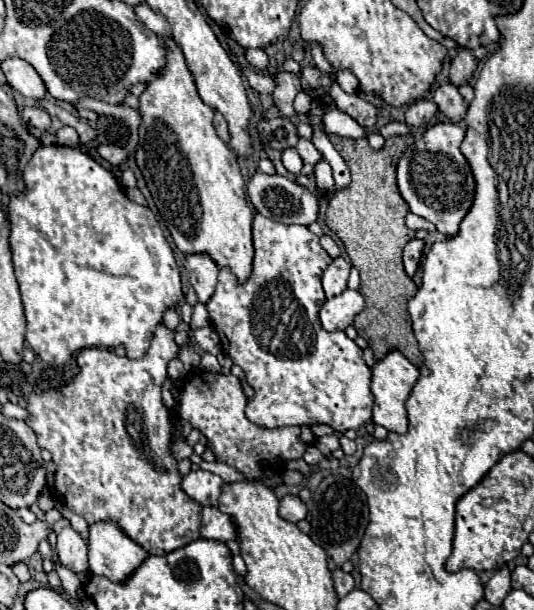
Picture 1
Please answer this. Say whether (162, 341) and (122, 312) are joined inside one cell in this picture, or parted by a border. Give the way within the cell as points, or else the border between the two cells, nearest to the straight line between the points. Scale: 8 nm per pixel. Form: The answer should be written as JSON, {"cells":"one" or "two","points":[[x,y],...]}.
{"cells":"two","points":[[127,355],[129,358],[132,359],[142,358],[147,353],[147,350],[150,348],[150,343],[153,339],[156,327],[160,323],[162,323]]}

